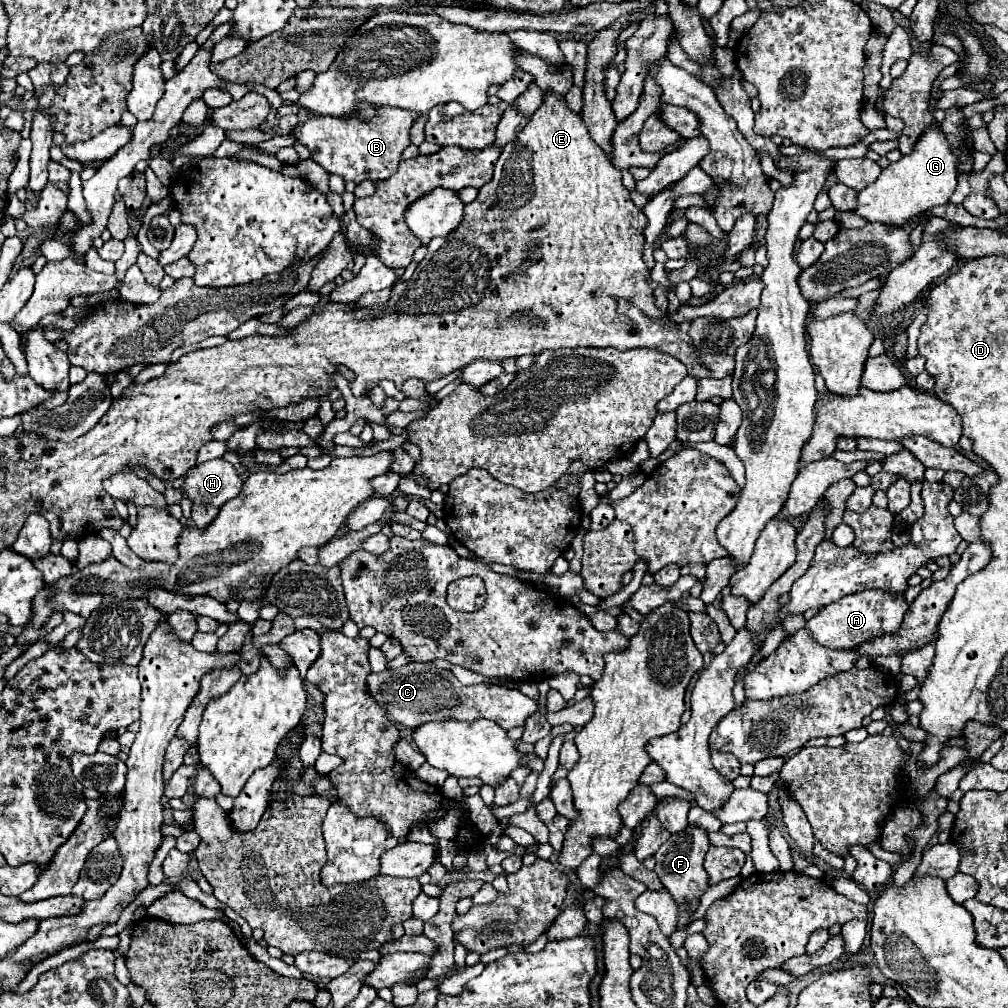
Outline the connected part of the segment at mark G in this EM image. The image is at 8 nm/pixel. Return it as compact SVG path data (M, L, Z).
M932 125L916 143L910 155L904 155L900 161L890 163L872 185L868 185L858 193L858 207L854 213L858 213L868 223L882 223L886 227L904 227L924 211L936 205L946 205L950 201L950 195L958 185L956 161L962 159L964 157L956 157L948 149L948 141L942 135L942 129L938 125Z

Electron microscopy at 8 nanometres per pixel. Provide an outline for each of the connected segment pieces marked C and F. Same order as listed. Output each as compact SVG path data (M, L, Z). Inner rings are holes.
M408 663L398 669L384 669L380 673L370 673L366 677L368 693L374 701L386 709L386 715L406 727L416 729L416 725L428 721L442 721L444 717L460 717L472 721L476 717L490 719L502 729L522 727L524 721L538 711L540 705L520 693L518 689L506 689L496 685L462 685L452 671L438 669L432 663Z
M688 825L686 829L682 829L680 833L670 835L670 839L666 843L660 845L660 849L656 851L656 867L654 871L658 873L658 879L662 881L662 885L668 889L668 893L680 903L682 913L680 913L680 927L686 925L686 921L690 921L690 915L686 913L686 899L688 897L702 897L702 893L710 887L708 885L708 875L704 873L704 857L706 851L710 847L708 841L708 833L702 827L696 825Z

